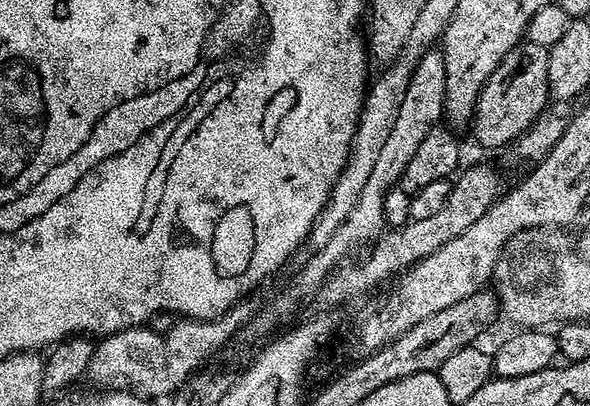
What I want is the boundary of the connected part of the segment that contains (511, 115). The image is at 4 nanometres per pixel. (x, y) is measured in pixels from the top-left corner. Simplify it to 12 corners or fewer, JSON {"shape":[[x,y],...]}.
{"shape":[[521,42],[476,102],[484,147],[504,147],[545,114],[548,48]]}

